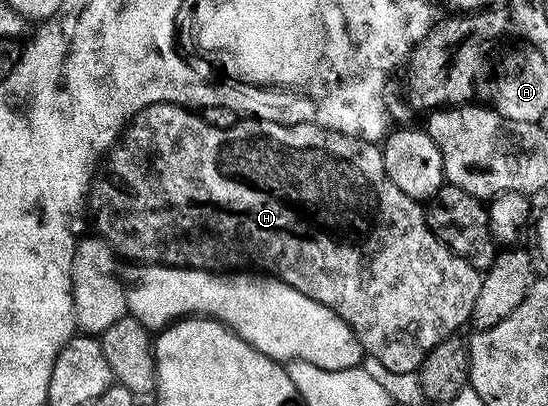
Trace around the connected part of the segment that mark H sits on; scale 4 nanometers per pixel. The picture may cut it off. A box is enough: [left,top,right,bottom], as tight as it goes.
[85,104,483,373]

